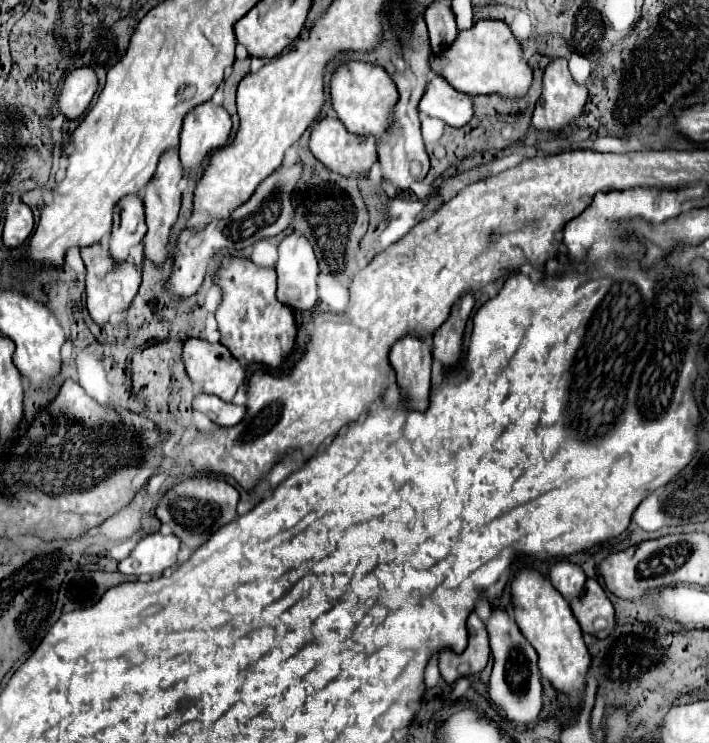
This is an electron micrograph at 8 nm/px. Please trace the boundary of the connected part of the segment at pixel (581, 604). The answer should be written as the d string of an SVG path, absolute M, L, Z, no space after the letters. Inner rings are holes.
M589 578L585 582L585 594L581 598L571 600L571 610L585 634L591 634L597 638L605 638L613 634L615 610L605 590L595 578ZM597 622L603 622L603 624L599 626Z

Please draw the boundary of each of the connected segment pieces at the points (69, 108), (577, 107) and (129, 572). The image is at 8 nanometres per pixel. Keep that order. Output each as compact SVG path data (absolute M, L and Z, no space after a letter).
M77 68L69 72L57 98L59 112L67 120L77 120L91 104L95 92L97 92L97 76L91 68Z
M559 58L553 60L543 74L543 94L535 104L535 112L533 112L533 128L535 130L545 130L545 132L563 132L565 128L573 126L579 122L579 118L583 116L585 110L585 102L587 102L587 92L583 88L579 88L575 84L575 80L571 78L571 72L567 68L567 60Z
M149 534L145 536L133 552L119 562L119 572L125 576L159 576L163 570L171 568L177 562L177 552L179 552L181 540L173 534Z

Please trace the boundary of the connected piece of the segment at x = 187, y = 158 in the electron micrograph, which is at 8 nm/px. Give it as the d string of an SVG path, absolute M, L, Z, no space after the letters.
M207 102L207 104L201 104L201 106L193 108L185 116L183 130L181 130L181 146L179 146L179 156L181 156L185 178L191 176L197 170L203 170L211 152L217 152L219 148L227 146L229 136L231 136L231 118L225 112L225 108L213 106L213 102Z

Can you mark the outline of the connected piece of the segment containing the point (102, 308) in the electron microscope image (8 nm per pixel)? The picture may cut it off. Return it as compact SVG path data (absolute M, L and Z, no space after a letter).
M103 244L83 248L81 258L87 266L87 310L89 310L91 318L101 328L105 328L105 326L113 324L115 318L125 316L125 312L129 310L129 306L137 294L139 282L141 282L141 272L131 262L113 264L113 258L109 256L109 252Z

